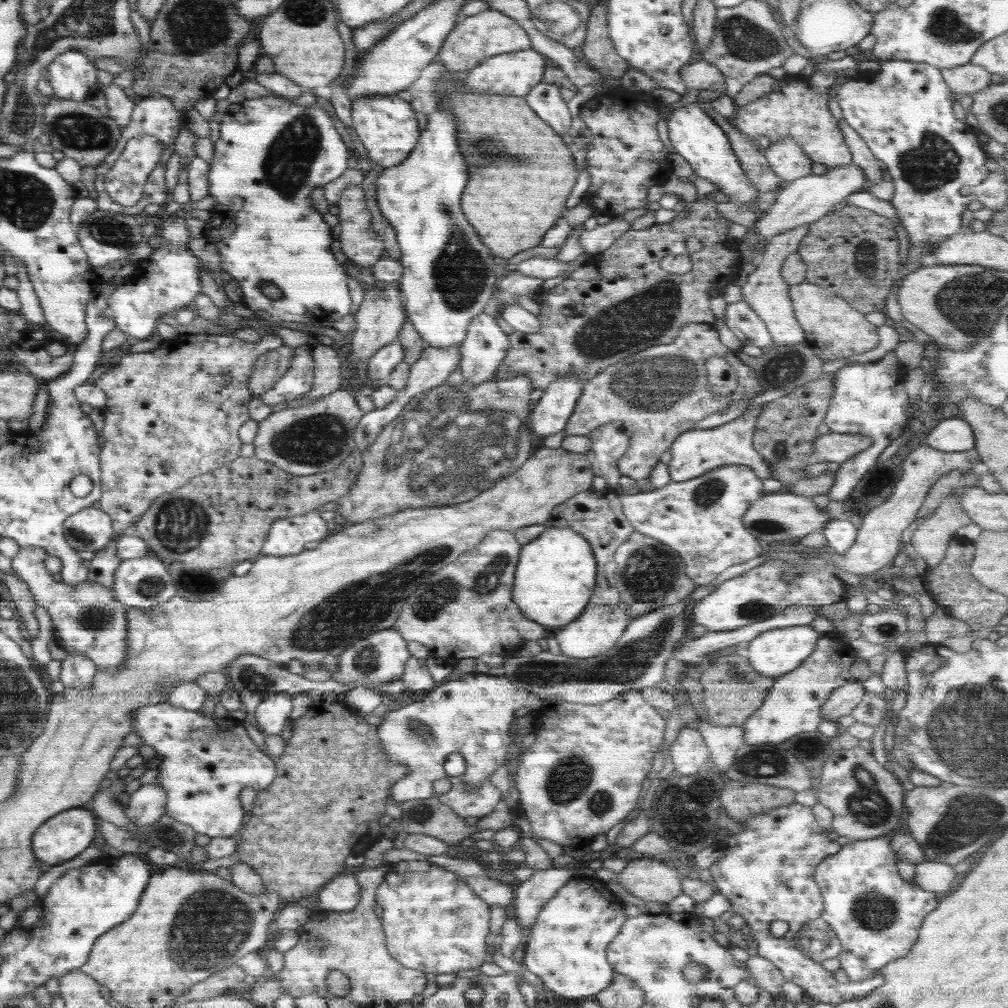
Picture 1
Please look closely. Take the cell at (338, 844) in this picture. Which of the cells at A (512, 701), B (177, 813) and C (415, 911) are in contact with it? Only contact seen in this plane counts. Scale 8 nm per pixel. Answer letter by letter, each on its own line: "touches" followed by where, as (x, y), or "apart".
A: touches (390, 761)
B: touches (272, 780)
C: apart

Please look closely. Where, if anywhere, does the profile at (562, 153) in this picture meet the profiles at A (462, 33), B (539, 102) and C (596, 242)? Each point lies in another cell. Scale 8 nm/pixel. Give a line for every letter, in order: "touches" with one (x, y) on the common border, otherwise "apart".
A: touches (456, 71)
B: touches (539, 117)
C: apart

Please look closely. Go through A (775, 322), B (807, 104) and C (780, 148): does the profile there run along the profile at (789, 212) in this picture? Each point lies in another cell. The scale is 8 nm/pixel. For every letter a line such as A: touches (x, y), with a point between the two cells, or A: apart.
A: touches (789, 230)
B: touches (840, 165)
C: touches (799, 177)

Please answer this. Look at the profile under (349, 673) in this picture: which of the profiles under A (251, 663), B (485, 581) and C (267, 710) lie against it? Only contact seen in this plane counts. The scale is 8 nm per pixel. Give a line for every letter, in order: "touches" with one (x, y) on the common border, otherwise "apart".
A: touches (341, 682)
B: touches (399, 633)
C: apart

